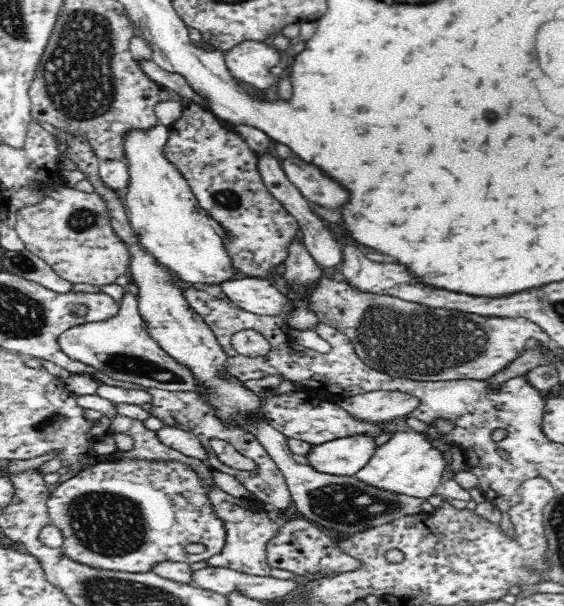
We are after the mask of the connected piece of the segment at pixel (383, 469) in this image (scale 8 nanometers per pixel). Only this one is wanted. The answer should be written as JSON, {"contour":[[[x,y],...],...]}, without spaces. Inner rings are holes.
{"contour":[[[414,430],[396,432],[387,443],[375,450],[375,455],[371,457],[367,466],[355,476],[372,487],[379,487],[384,491],[425,499],[436,494],[441,485],[443,471],[448,465],[445,457],[446,455],[435,449],[430,439],[421,432]]]}

